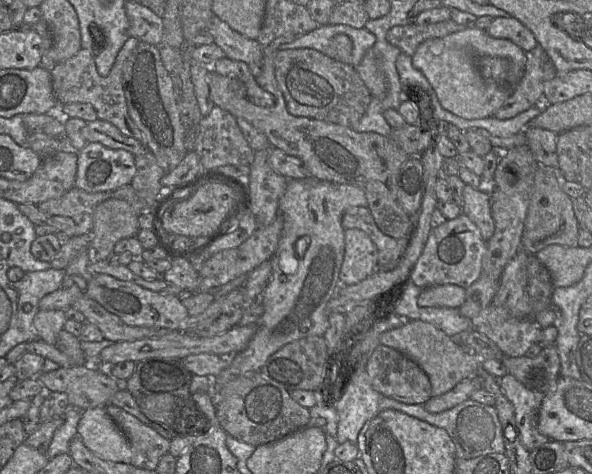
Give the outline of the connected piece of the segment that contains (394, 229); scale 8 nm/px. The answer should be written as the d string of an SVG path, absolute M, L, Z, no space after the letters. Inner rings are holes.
M273 42L263 48L263 70L255 77L258 85L274 96L273 106L262 107L252 103L246 97L246 88L240 80L214 71L208 73L211 100L235 118L248 121L268 138L272 147L300 158L310 177L361 188L380 231L398 241L404 240L410 229L411 216L397 202L397 175L410 156L389 136L375 132L357 132L343 125L291 115L275 77L274 56L278 50L279 45L274 45Z

